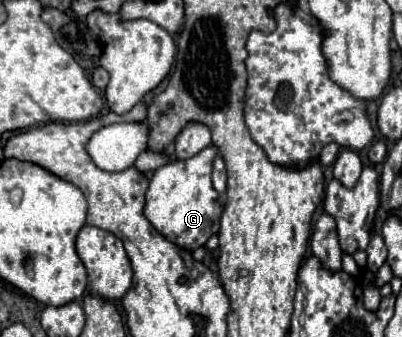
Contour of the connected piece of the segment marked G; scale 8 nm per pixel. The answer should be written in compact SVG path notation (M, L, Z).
M206 147L186 161L172 161L162 165L150 179L144 215L164 239L180 249L194 251L204 247L206 241L218 233L222 203L218 191L212 185L212 159L216 153L216 147Z

